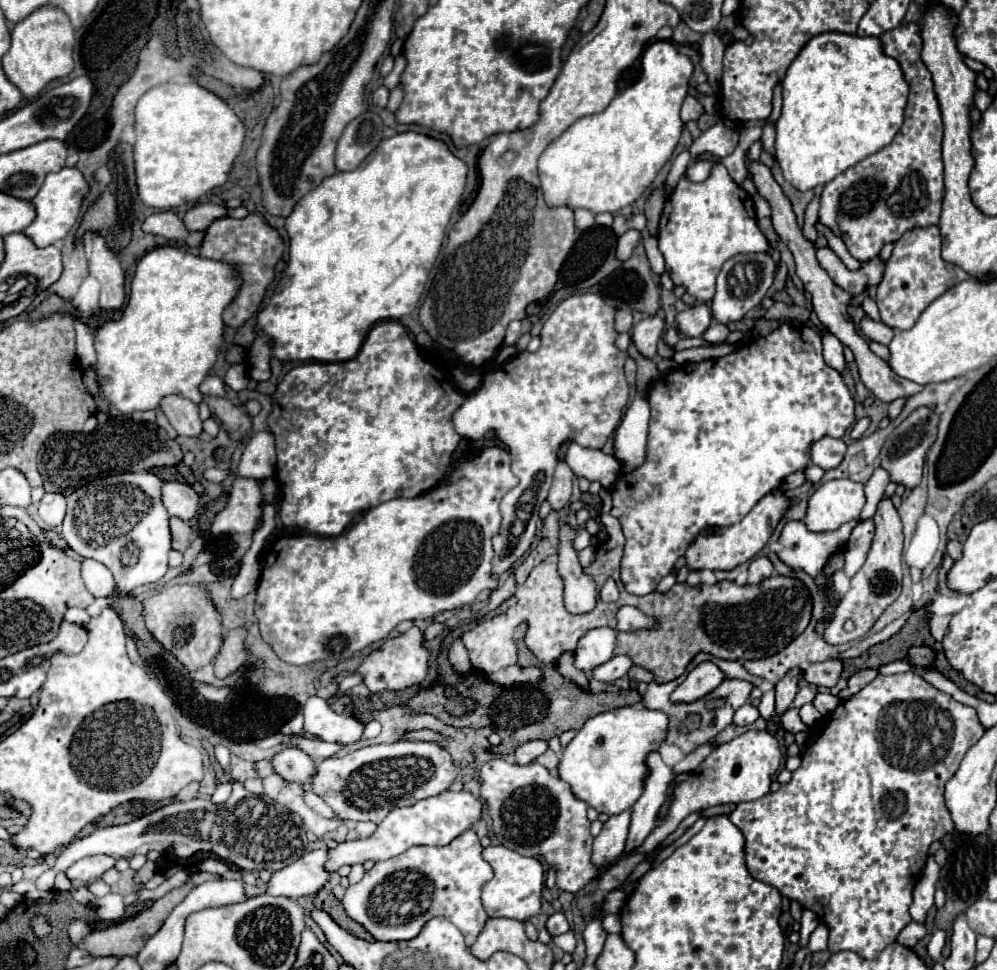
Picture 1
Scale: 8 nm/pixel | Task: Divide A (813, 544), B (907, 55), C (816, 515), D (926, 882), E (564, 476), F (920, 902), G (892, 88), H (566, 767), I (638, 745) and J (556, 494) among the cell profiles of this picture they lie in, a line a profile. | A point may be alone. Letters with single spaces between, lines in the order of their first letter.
A
B
C
D F
E J
G
H I

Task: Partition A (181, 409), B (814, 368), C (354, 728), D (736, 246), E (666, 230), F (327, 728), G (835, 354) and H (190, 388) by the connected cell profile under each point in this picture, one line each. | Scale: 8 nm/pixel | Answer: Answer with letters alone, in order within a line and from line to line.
A
B
C F
D E
G
H

